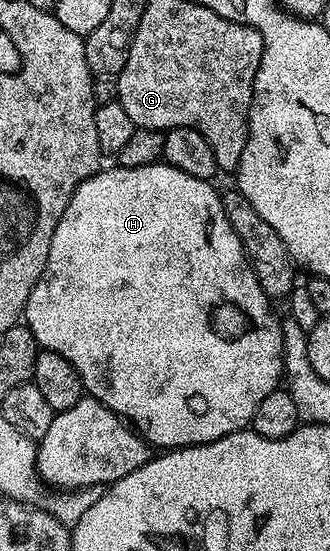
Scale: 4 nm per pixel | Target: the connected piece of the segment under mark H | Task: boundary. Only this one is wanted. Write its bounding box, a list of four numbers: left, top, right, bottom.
[24,160,285,451]

